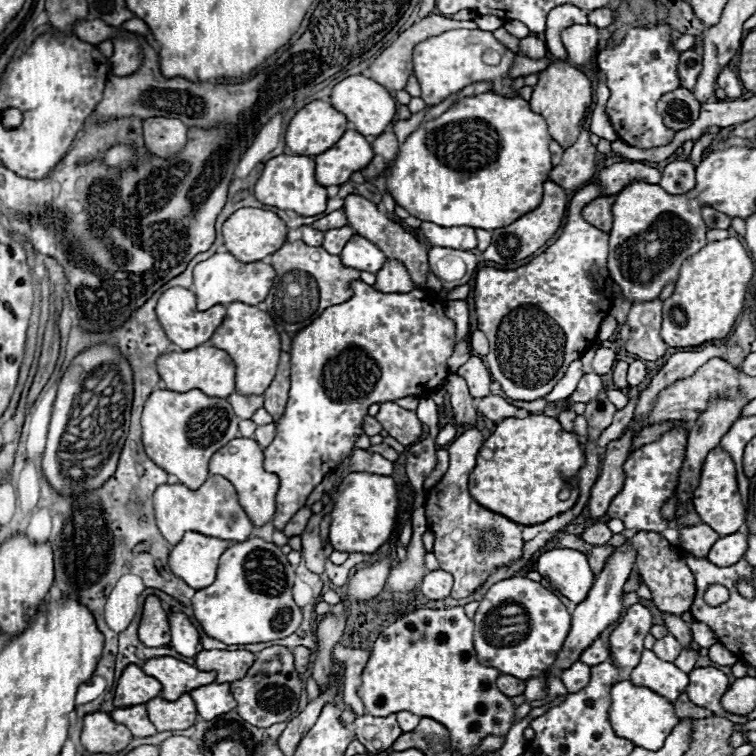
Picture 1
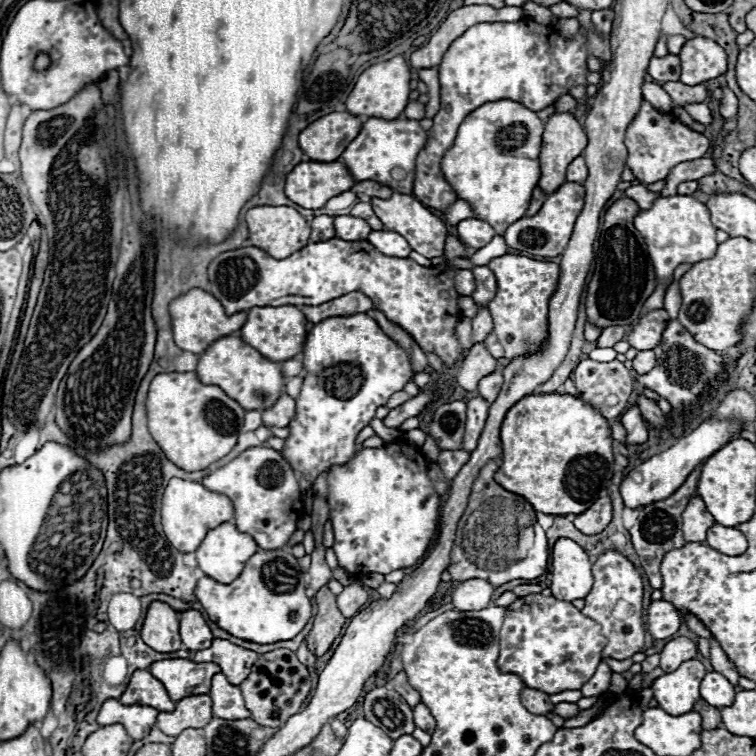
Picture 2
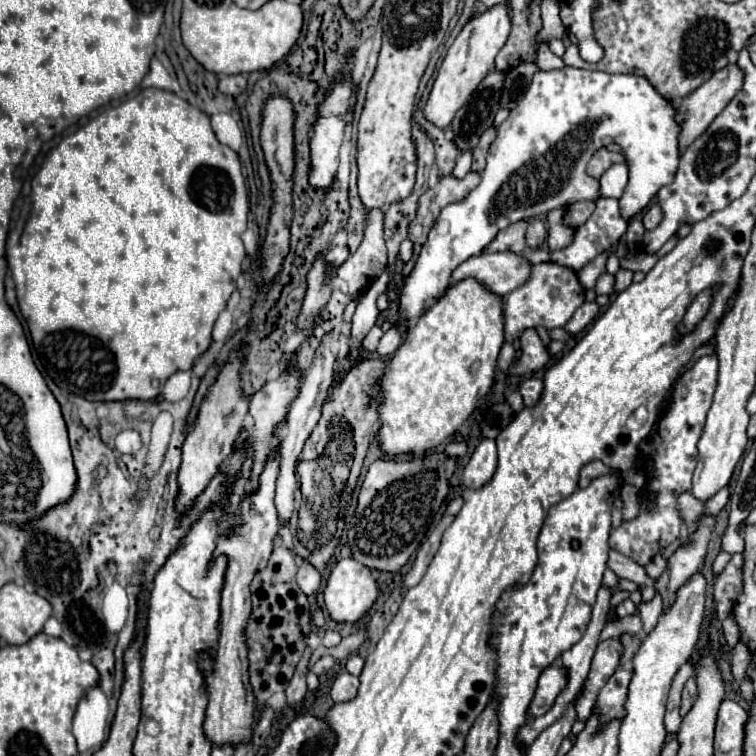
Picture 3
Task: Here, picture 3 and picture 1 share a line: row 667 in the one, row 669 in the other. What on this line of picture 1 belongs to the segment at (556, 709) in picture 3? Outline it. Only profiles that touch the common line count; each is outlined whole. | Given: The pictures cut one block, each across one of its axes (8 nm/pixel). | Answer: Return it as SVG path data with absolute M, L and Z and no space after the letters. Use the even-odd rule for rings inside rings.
M574 662L570 668L560 672L560 678L564 682L564 686L568 688L568 692L574 690L582 690L582 686L586 686L586 682L590 680L590 666L586 666L584 662Z

